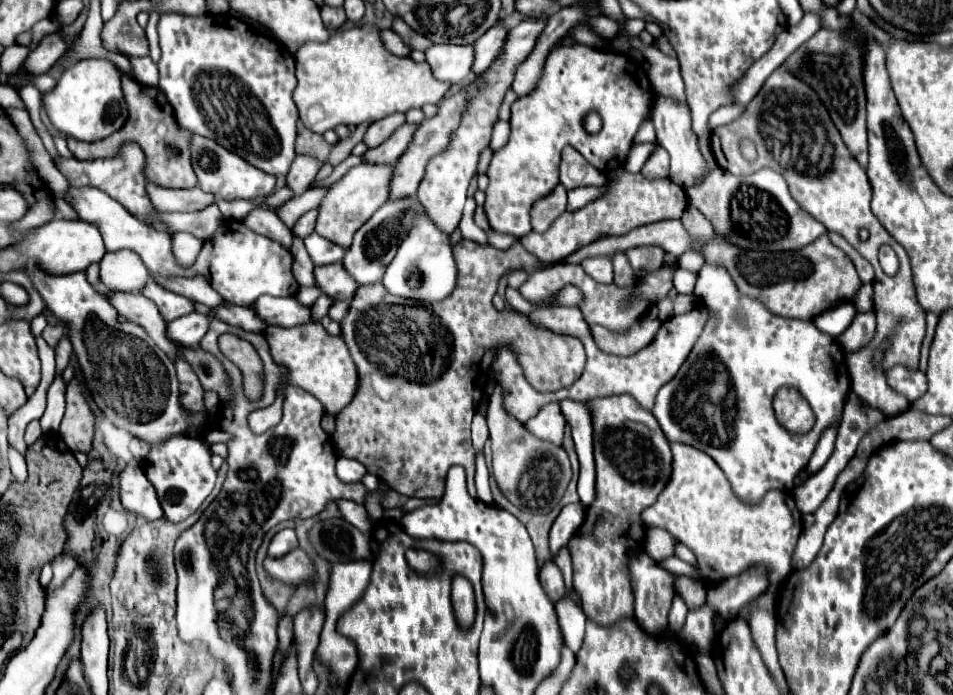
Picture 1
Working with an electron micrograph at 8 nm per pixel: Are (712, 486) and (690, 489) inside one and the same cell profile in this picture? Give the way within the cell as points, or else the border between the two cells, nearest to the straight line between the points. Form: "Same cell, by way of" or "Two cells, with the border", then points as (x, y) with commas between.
Same cell, by way of (699, 485)

